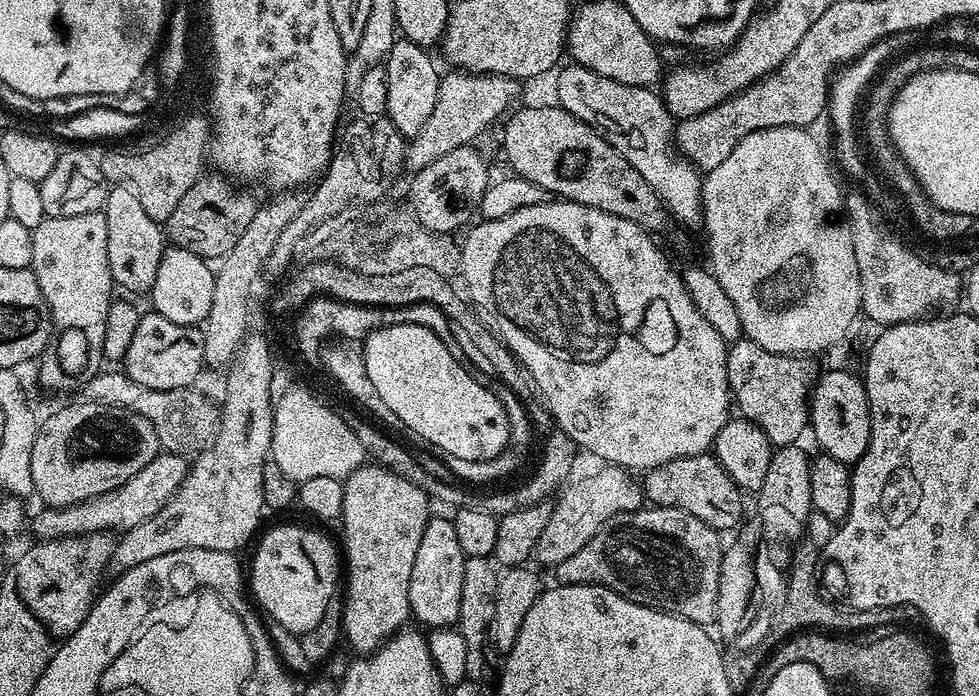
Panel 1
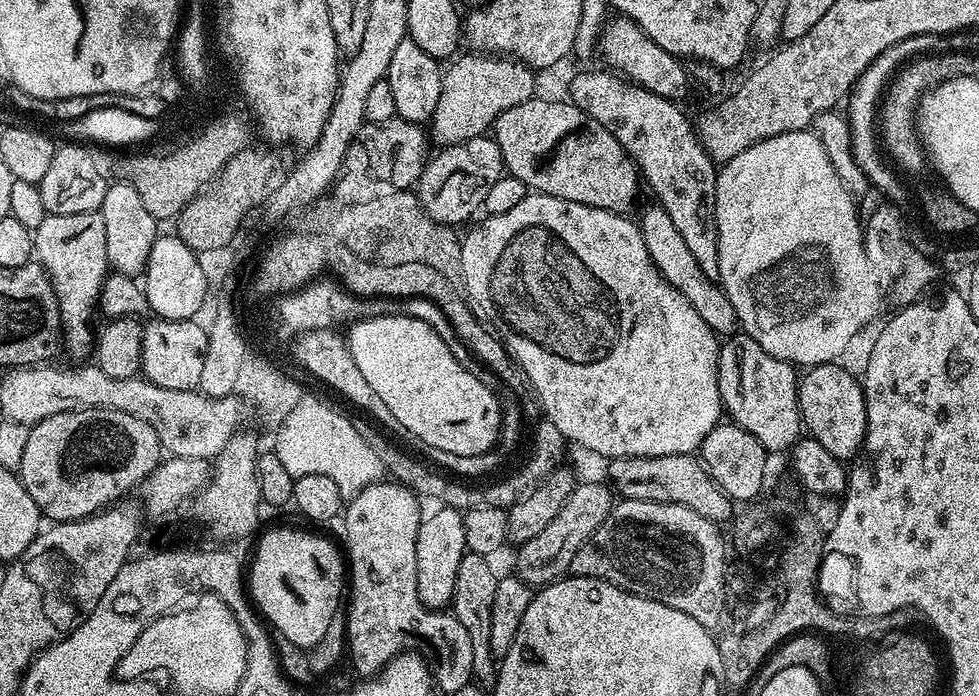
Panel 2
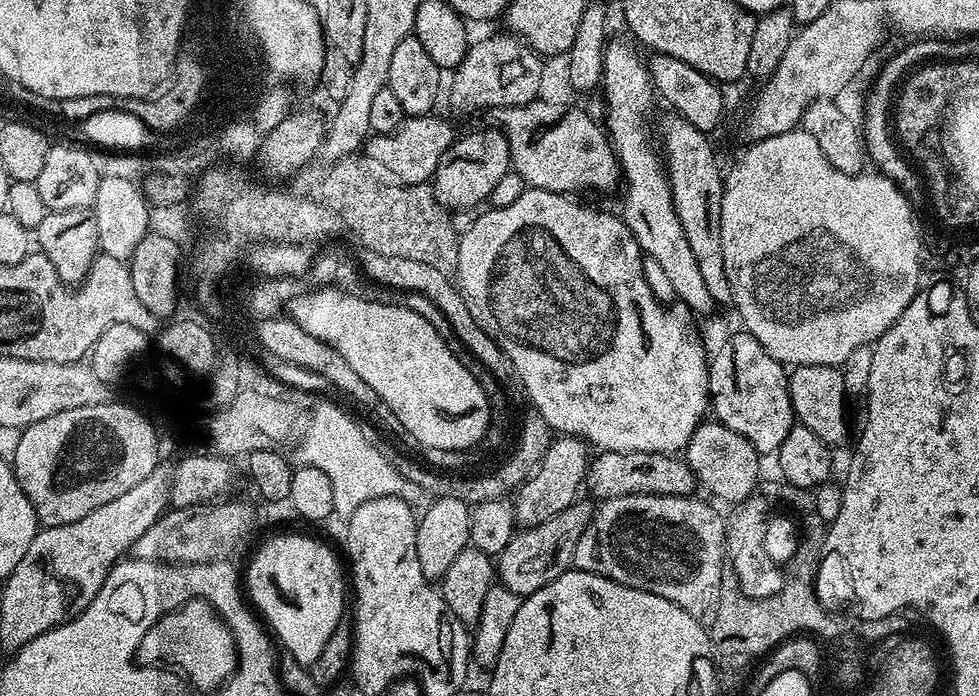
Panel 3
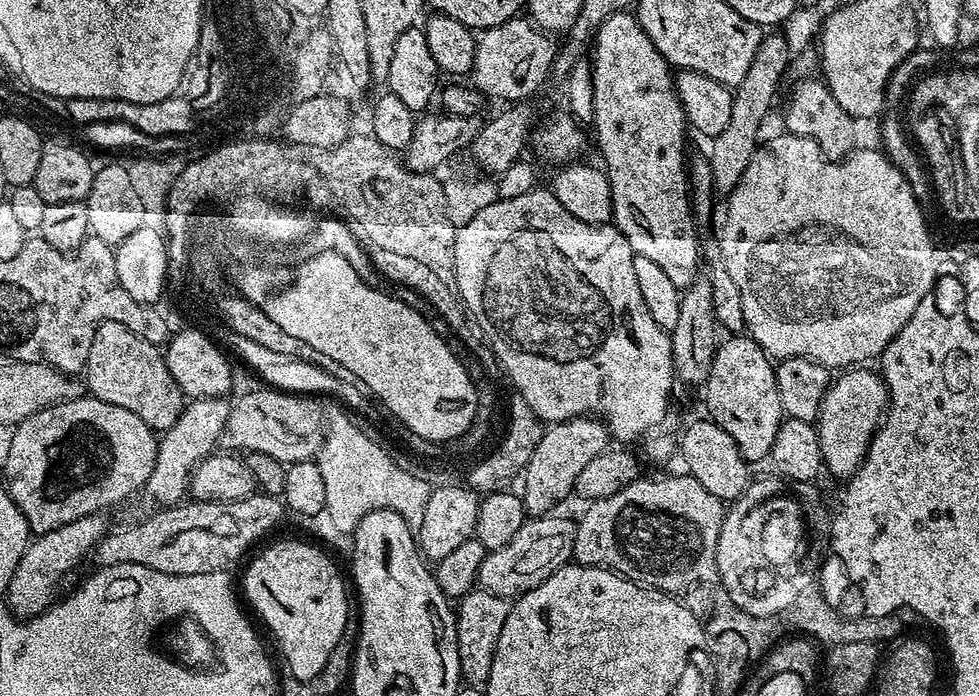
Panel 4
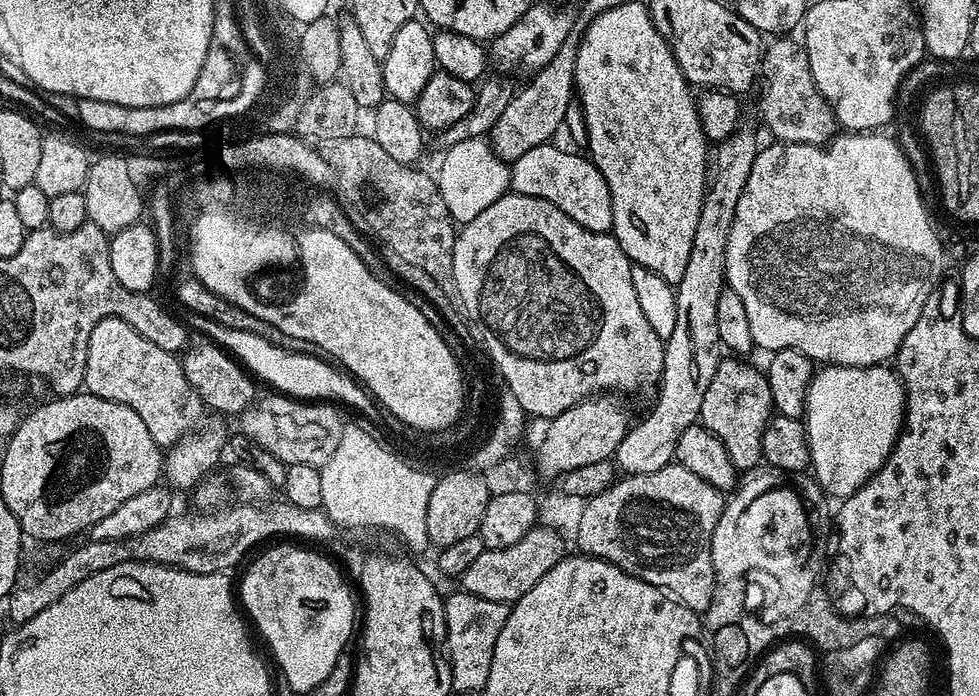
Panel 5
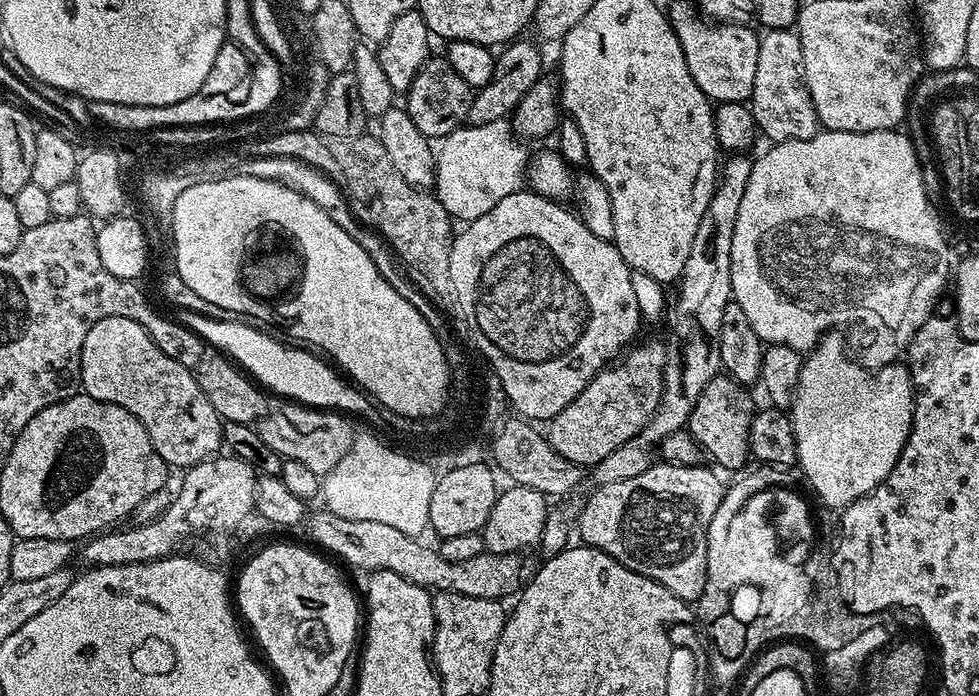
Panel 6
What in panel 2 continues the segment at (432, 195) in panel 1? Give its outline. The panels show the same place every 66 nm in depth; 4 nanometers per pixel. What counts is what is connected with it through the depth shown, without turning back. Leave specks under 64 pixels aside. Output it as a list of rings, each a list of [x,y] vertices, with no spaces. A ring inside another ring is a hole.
[[[485,134],[475,136],[466,142],[452,144],[449,148],[440,148],[425,163],[424,173],[418,181],[420,204],[439,224],[459,226],[477,211],[483,209],[486,194],[490,194],[490,186],[505,175],[506,169],[502,150],[498,150],[495,139]]]

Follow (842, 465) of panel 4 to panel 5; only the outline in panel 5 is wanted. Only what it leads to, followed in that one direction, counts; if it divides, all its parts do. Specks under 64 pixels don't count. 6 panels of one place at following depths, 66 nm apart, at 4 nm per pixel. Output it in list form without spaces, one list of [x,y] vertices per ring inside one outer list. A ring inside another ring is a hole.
[[[830,364],[821,367],[813,375],[810,386],[808,387],[808,403],[804,406],[802,419],[804,429],[808,435],[810,458],[812,459],[810,472],[816,483],[821,485],[829,497],[835,498],[837,496],[837,498],[843,498],[845,496],[853,496],[883,466],[888,455],[892,453],[893,446],[896,445],[896,439],[900,436],[900,430],[904,427],[906,419],[904,411],[904,384],[895,371],[884,364],[875,364],[873,368],[855,368],[854,366],[842,366],[841,364]]]

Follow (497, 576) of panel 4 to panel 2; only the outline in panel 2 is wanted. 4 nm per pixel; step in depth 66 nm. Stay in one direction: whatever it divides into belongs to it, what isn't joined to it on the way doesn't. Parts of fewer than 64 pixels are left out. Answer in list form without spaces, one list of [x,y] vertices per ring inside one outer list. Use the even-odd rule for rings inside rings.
[[[577,483],[570,498],[566,498],[562,510],[554,514],[554,519],[546,526],[546,530],[542,530],[542,534],[536,535],[535,538],[530,538],[530,542],[519,545],[517,552],[520,553],[516,556],[515,575],[527,584],[543,586],[561,579],[568,572],[574,554],[591,538],[594,530],[602,526],[602,522],[610,514],[614,492],[607,483],[604,484]]]

